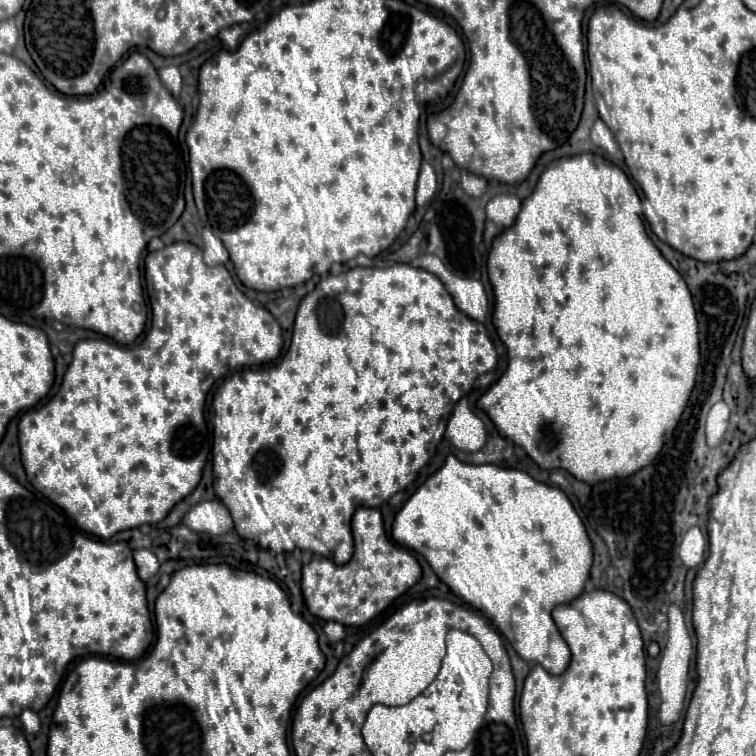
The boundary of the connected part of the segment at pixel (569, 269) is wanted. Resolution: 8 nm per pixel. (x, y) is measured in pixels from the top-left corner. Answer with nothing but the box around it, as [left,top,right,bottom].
[477,154,699,484]

